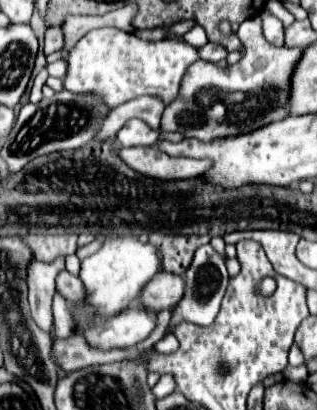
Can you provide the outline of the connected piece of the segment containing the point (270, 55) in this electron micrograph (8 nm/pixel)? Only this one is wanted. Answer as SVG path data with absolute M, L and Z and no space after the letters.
M259 16L249 18L240 25L237 36L245 46L245 56L237 64L219 68L213 62L197 60L187 68L181 80L179 96L165 106L161 116L161 130L181 132L183 136L197 140L215 140L221 136L251 132L289 116L289 80L301 50L268 43L261 28Z

